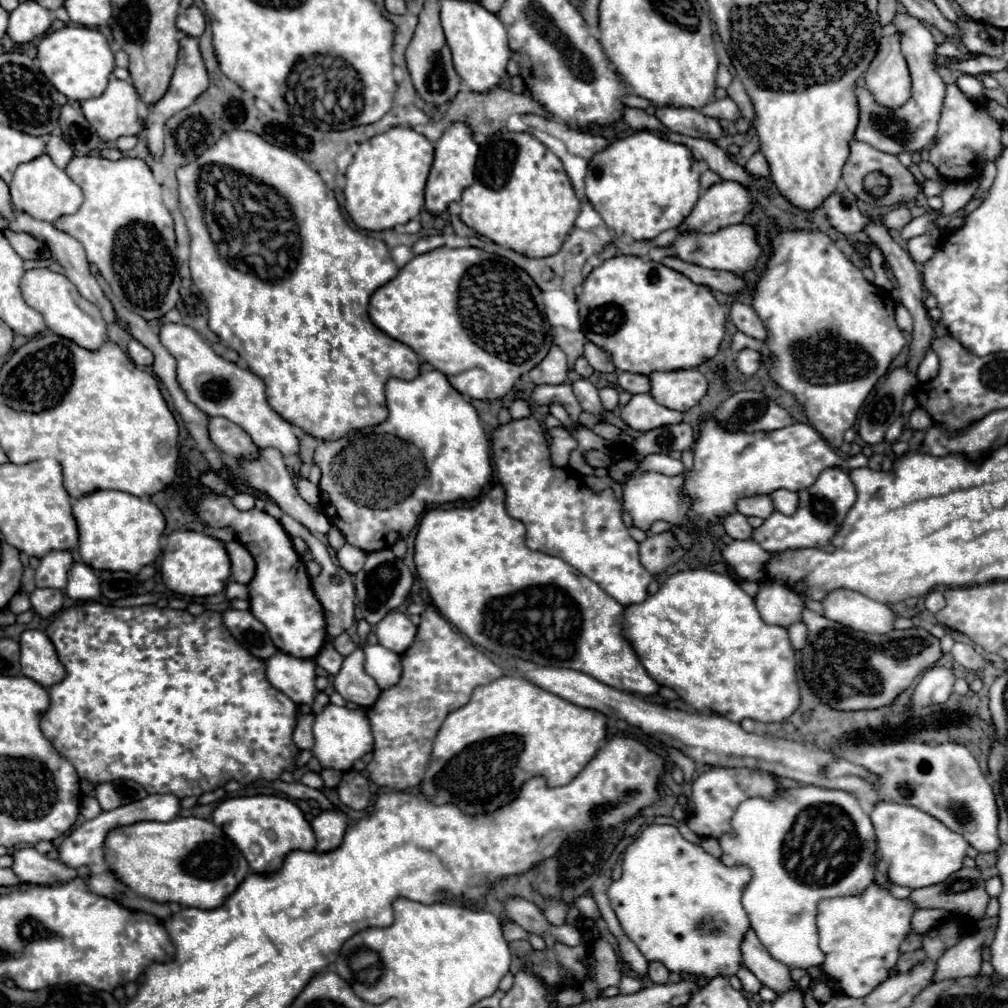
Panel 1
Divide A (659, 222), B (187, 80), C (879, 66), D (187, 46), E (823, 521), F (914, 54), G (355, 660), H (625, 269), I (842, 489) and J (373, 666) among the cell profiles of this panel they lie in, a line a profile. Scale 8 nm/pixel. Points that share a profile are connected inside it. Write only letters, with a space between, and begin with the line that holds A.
A
B D
C
E I
F
G
H
J

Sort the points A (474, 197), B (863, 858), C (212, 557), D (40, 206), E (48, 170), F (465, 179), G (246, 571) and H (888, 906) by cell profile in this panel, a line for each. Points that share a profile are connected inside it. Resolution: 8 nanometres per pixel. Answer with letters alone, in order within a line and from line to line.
A
B
C
D E
F
G
H

